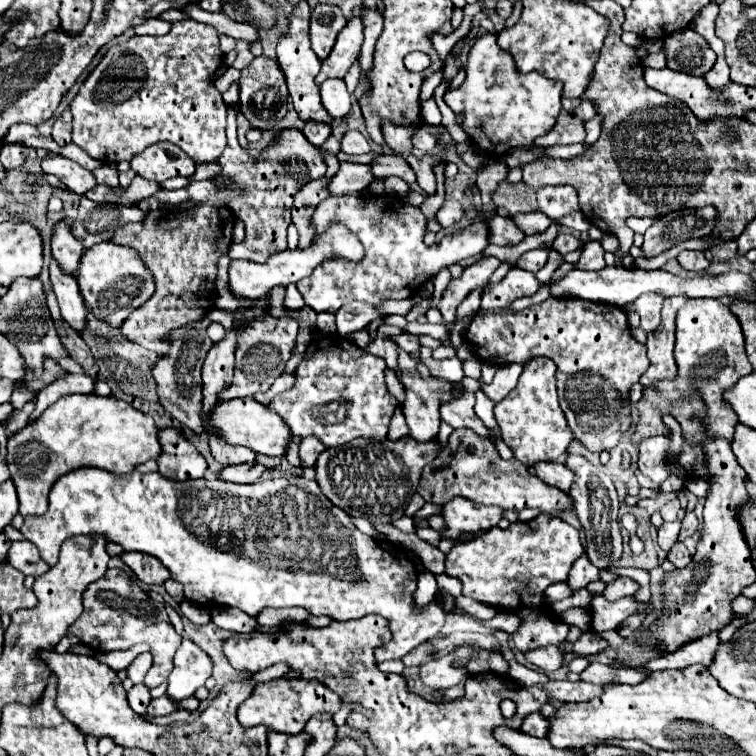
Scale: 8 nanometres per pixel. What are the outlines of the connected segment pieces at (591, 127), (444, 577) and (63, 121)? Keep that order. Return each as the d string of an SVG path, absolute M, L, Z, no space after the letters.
M594 116L592 120L588 120L588 122L584 124L584 128L586 128L584 144L586 144L586 146L590 146L590 144L594 144L594 142L598 140L598 136L600 136L600 122L602 122L602 118L600 118L600 116Z
M443 573L436 576L436 581L440 590L444 590L453 597L456 598L462 594L462 584L457 578Z
M70 108L62 112L60 118L56 118L52 126L52 138L56 140L58 146L66 146L72 142L72 112Z

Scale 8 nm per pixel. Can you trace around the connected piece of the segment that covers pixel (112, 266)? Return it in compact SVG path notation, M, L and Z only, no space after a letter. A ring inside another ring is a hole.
M112 240L100 242L84 252L82 262L80 262L80 270L78 270L78 286L80 286L80 292L86 300L86 304L92 310L98 310L98 308L116 310L116 308L126 308L126 306L136 310L156 290L154 276L152 276L150 268L142 262L140 254L136 250L132 250L130 246L118 246ZM132 278L140 278L142 282L138 284ZM120 282L122 282L122 286L120 286Z

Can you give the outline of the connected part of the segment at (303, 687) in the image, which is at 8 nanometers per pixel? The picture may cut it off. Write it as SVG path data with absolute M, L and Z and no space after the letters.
M300 678L294 680L270 680L260 684L254 694L244 700L238 708L238 722L242 726L258 726L264 724L270 730L276 732L284 732L284 734L300 734L304 724L314 716L314 714L336 714L340 710L340 700L336 698L336 694L332 694L332 690L328 690L326 686L320 686L320 682L316 680L306 680L300 682Z

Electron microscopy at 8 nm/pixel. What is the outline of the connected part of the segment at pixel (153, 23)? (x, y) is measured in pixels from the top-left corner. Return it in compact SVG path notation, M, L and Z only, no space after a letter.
M148 18L148 22L140 24L134 28L134 34L152 34L152 36L162 36L170 30L170 22L164 22L160 18Z

